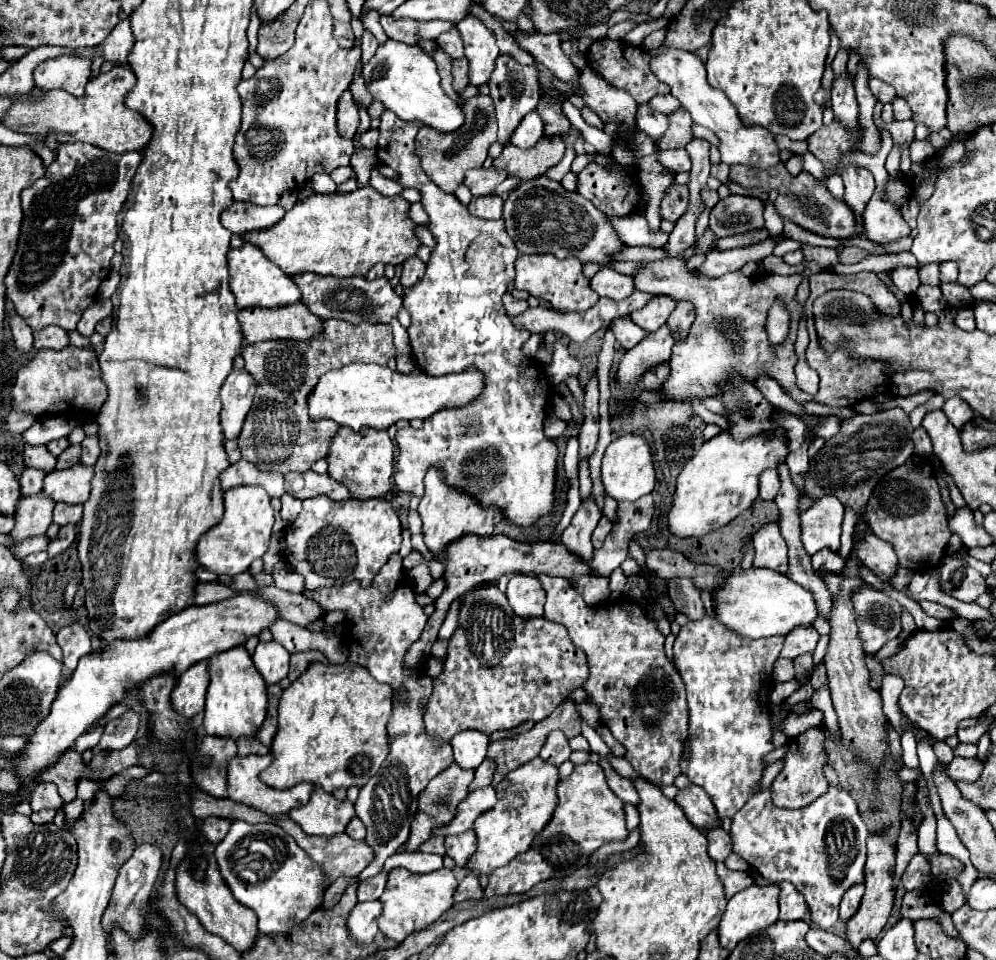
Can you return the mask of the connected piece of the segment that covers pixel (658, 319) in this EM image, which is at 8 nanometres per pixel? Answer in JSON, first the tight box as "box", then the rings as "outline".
{"box":[630,294,676,332],"outline":[[[658,294],[652,298],[652,302],[648,302],[644,308],[640,310],[634,310],[630,314],[630,318],[644,330],[648,332],[654,332],[658,330],[662,324],[666,324],[668,320],[668,314],[674,310],[676,306],[676,300],[674,298],[668,298],[664,294]]]}

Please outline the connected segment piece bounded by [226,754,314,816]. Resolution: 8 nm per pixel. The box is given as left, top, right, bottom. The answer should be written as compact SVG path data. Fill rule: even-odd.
M266 754L266 756L234 756L232 760L228 760L228 776L226 776L226 782L228 782L228 798L234 800L234 802L240 802L240 804L246 804L246 806L252 806L254 810L264 810L264 814L268 816L274 816L274 814L288 814L292 808L296 806L304 806L310 798L310 792L312 792L312 784L298 784L294 788L288 788L288 790L274 790L270 786L266 786L264 782L258 780L258 774L260 770L264 770L266 766L270 766L272 762L272 756Z

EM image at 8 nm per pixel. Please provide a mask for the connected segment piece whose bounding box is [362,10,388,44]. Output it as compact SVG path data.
M368 12L364 18L362 18L362 22L364 22L364 28L368 28L374 36L376 36L376 40L382 44L382 42L386 42L388 40L388 36L384 34L384 30L382 30L382 26L380 26L380 14L378 12Z

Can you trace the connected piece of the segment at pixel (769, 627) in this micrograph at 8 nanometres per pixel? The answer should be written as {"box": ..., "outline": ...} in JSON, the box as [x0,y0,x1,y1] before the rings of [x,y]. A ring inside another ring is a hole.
{"box":[714,568,816,638],"outline":[[[748,568],[738,570],[726,578],[726,582],[714,590],[714,616],[718,622],[722,622],[730,632],[742,636],[742,638],[764,638],[774,634],[788,634],[796,626],[810,626],[816,618],[816,604],[810,592],[806,592],[796,582],[788,580],[784,574],[776,574],[774,570],[760,570],[760,568]]]}

